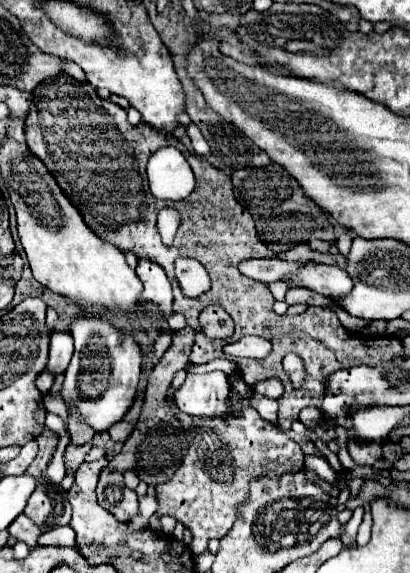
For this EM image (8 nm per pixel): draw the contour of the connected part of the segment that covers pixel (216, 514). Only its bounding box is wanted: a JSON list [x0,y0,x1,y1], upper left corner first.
[149,389,304,555]

